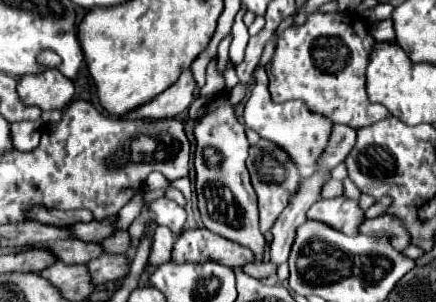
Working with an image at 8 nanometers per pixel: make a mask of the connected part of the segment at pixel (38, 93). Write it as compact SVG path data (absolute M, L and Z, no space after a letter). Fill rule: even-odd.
M41 53L37 63L45 67L45 71L19 79L17 93L25 105L37 105L41 111L53 111L63 109L71 101L73 81L57 73L57 61L61 61L61 57L55 53Z

